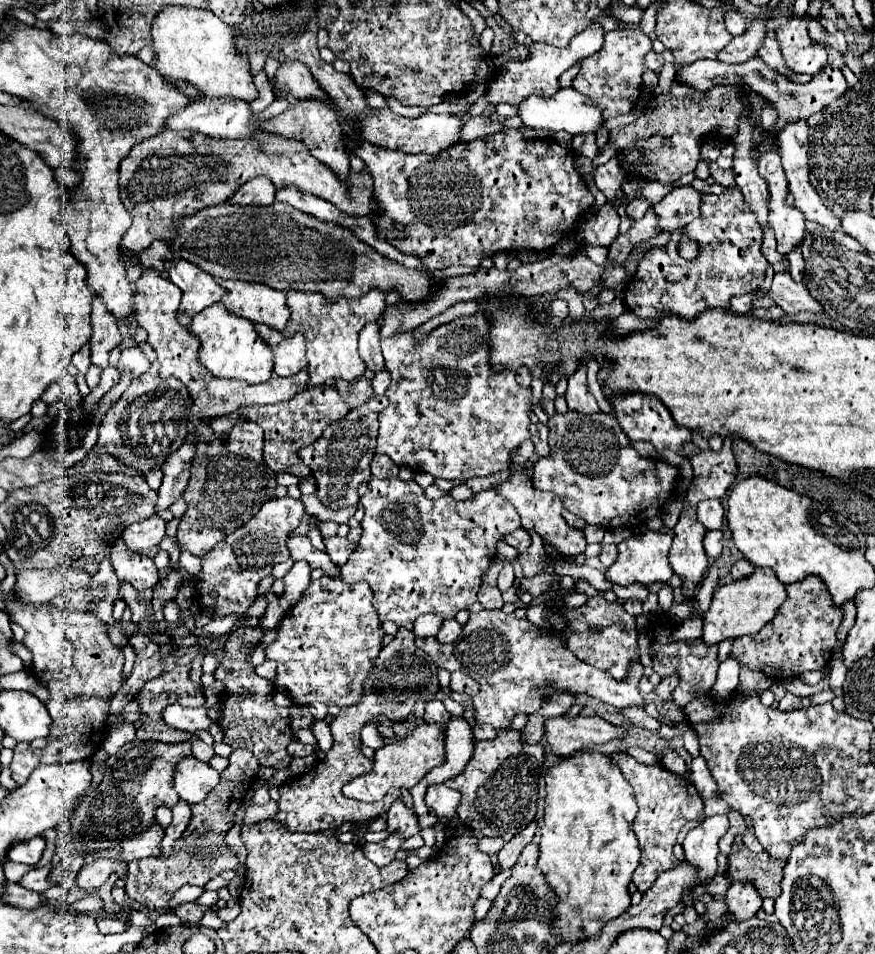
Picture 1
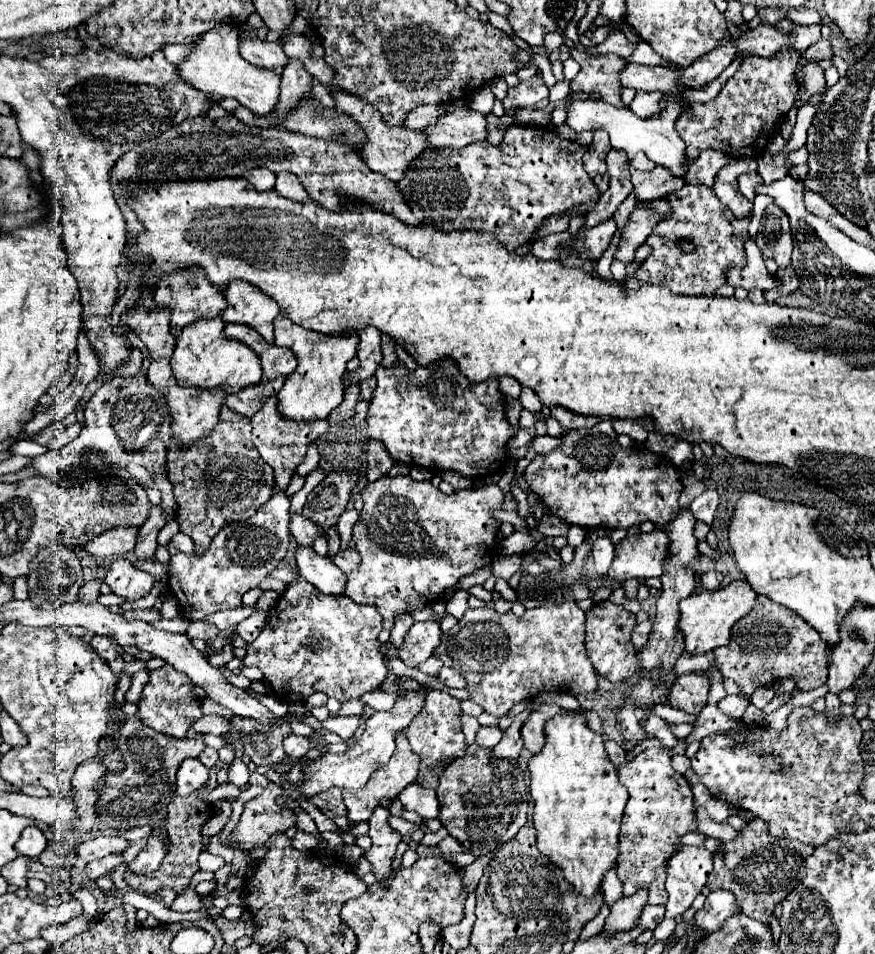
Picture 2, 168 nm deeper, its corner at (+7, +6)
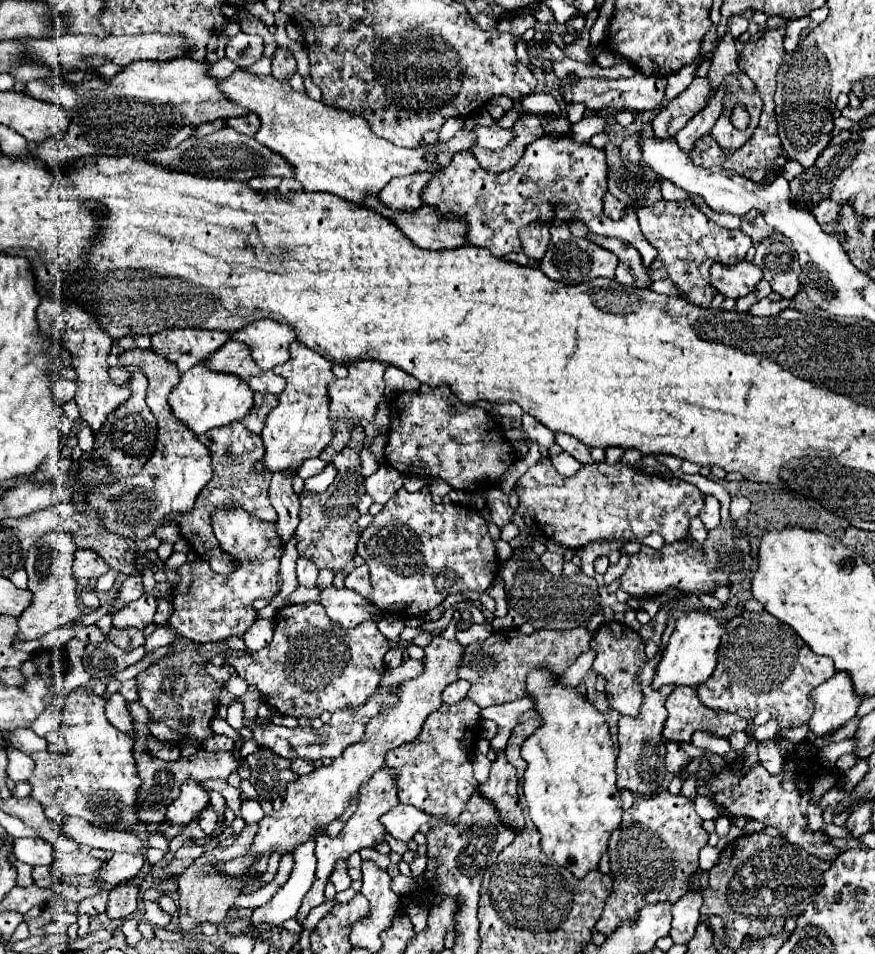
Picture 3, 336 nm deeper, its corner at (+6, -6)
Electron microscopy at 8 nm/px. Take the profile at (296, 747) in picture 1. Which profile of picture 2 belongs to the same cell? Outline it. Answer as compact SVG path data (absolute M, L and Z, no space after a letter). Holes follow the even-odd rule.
M290 735L286 737L284 741L284 749L286 749L286 755L290 759L296 759L296 761L302 761L306 751L310 749L310 741L306 737L298 737L298 735Z

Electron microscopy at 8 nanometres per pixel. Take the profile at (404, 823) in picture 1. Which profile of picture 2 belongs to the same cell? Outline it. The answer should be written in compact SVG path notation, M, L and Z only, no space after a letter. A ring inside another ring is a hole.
M376 809L368 821L370 825L370 839L372 839L372 847L364 853L364 857L370 861L372 865L372 873L376 875L376 883L384 885L384 881L388 881L392 877L392 861L394 861L394 853L396 853L396 845L400 843L402 835L398 831L394 831L388 825L388 809Z

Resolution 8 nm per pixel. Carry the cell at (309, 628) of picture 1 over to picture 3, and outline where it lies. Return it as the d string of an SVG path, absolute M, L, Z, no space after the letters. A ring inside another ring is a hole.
M305 603L305 605L285 605L283 609L277 611L275 623L277 623L277 625L275 625L275 631L273 631L273 639L271 639L271 643L269 643L265 649L261 649L261 651L257 651L257 653L245 653L245 655L241 655L241 657L233 657L233 655L231 655L231 657L225 657L225 659L227 659L229 665L233 665L233 667L237 669L239 677L245 679L249 685L255 685L255 687L263 693L265 703L269 703L271 707L275 707L281 715L289 715L289 717L309 717L309 719L313 719L313 717L319 717L323 711L333 713L333 711L337 711L337 709L355 707L355 705L365 703L365 699L367 699L367 697L375 691L375 687L379 685L379 681L381 681L381 677L383 677L383 671L385 671L385 667L383 667L383 655L389 651L389 645L387 645L387 639L383 637L383 633L377 629L377 623L375 623L375 621L363 621L363 623L359 623L359 625L353 627L353 629L343 629L341 625L333 623L333 621L327 617L327 613L325 613L325 609L323 609L321 603Z

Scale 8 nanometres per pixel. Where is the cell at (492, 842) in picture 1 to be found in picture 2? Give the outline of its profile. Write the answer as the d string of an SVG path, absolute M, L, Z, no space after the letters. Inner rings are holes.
M446 837L446 839L442 839L442 841L438 843L438 847L440 847L442 853L464 853L462 845L460 845L454 837Z

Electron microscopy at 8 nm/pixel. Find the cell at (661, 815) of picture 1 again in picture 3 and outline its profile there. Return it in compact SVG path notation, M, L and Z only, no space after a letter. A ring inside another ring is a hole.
M659 791L653 795L637 795L631 809L623 813L623 821L619 829L613 831L609 839L609 859L611 859L611 875L613 875L613 893L605 903L605 911L597 921L597 931L603 935L615 933L617 925L623 921L631 921L637 917L639 909L655 903L675 903L687 889L687 879L691 873L699 869L699 851L707 845L707 831L701 827L701 817L695 813L693 801L685 795L673 795L669 791Z

